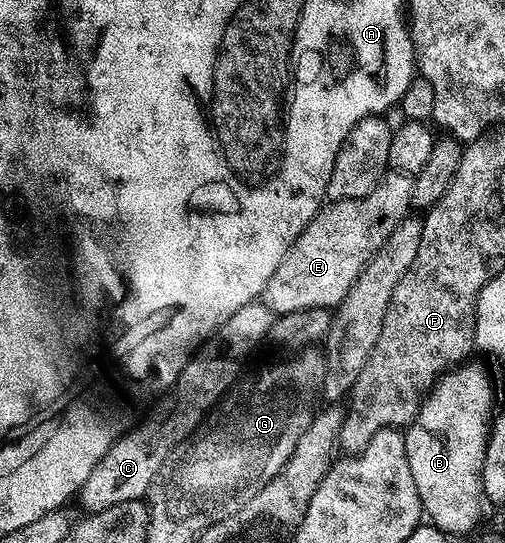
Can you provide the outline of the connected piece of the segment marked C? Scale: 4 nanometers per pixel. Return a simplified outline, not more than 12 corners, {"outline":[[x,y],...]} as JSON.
{"outline":[[248,303],[195,351],[80,490],[87,514],[149,494],[230,392],[275,314]]}

